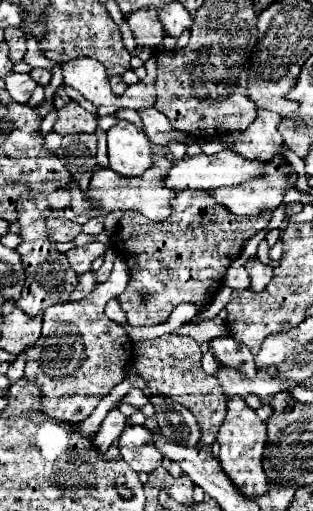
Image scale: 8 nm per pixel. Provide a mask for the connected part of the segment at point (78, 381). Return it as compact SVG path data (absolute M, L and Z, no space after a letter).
M118 257L118 265L114 265L110 277L106 283L102 283L96 291L92 291L88 297L80 301L66 301L66 303L56 303L44 311L44 327L42 327L42 337L38 339L36 345L26 347L28 363L26 363L26 375L34 379L44 395L44 411L54 417L54 419L64 419L72 423L82 423L90 413L96 409L100 399L112 391L114 385L118 385L132 361L132 343L130 337L126 335L124 327L104 315L104 307L112 297L118 297L124 293L128 285L128 265L122 257Z

